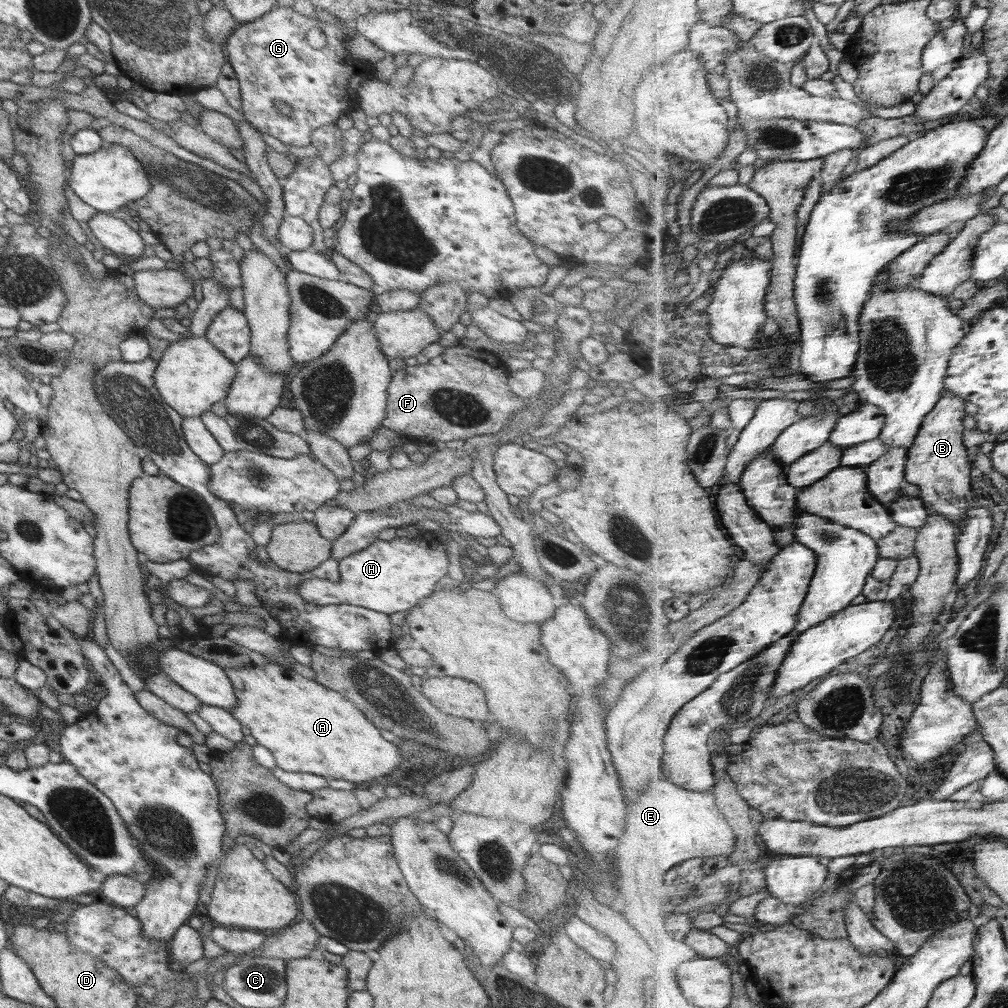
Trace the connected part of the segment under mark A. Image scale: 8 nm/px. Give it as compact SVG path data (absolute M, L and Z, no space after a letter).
M277 663L249 668L223 668L233 687L235 707L231 716L249 730L256 744L267 748L273 756L275 766L283 772L302 772L321 776L326 780L346 780L351 784L360 782L387 781L392 772L402 764L401 752L395 744L383 739L363 714L338 692L333 692L317 681L305 679L293 669Z

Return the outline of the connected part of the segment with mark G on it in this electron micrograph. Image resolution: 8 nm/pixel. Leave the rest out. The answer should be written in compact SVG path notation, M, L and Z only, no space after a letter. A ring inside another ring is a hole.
M271 7L263 16L248 23L243 23L229 35L223 46L225 61L230 64L233 77L238 82L240 93L239 111L245 122L253 126L257 132L265 133L279 140L283 145L291 147L303 146L310 142L311 132L325 124L335 123L343 114L350 114L357 108L356 94L359 84L363 80L373 79L373 68L367 61L358 60L345 51L343 40L345 37L356 36L350 24L343 21L345 28L330 23L320 22L315 18L305 18L297 14L291 7ZM317 27L325 34L325 45L312 48L305 39L305 34L311 28ZM273 100L281 100L289 106L289 116L280 116L273 108Z

